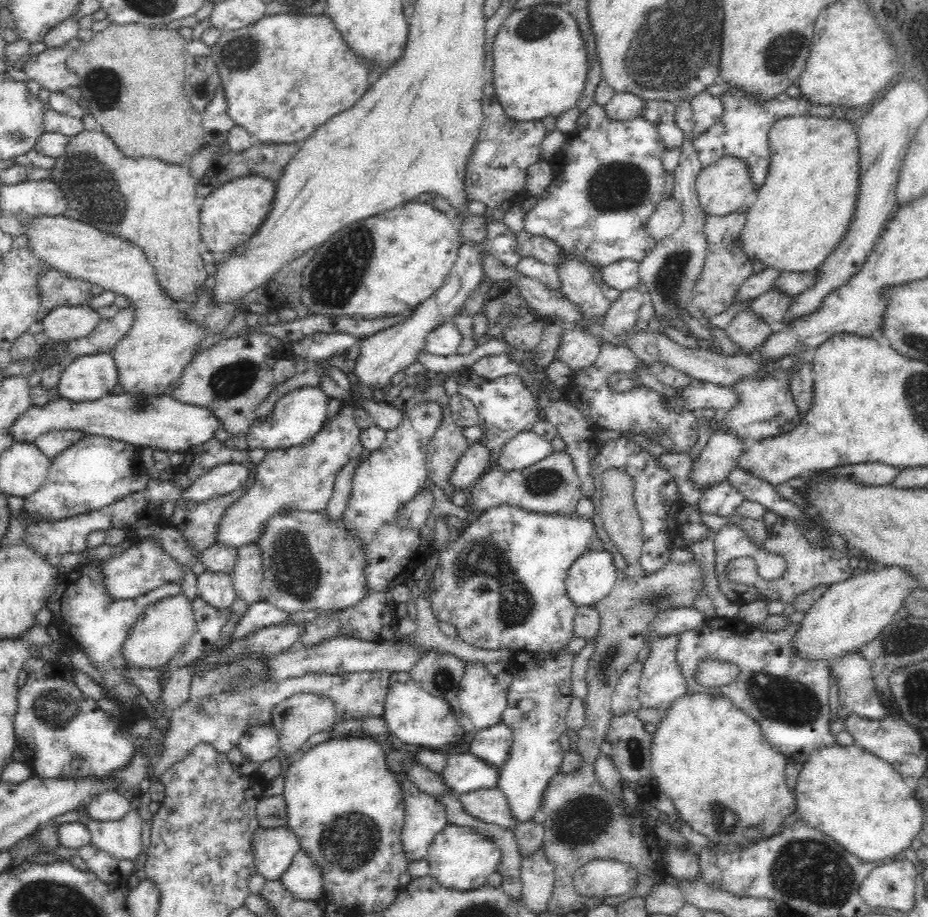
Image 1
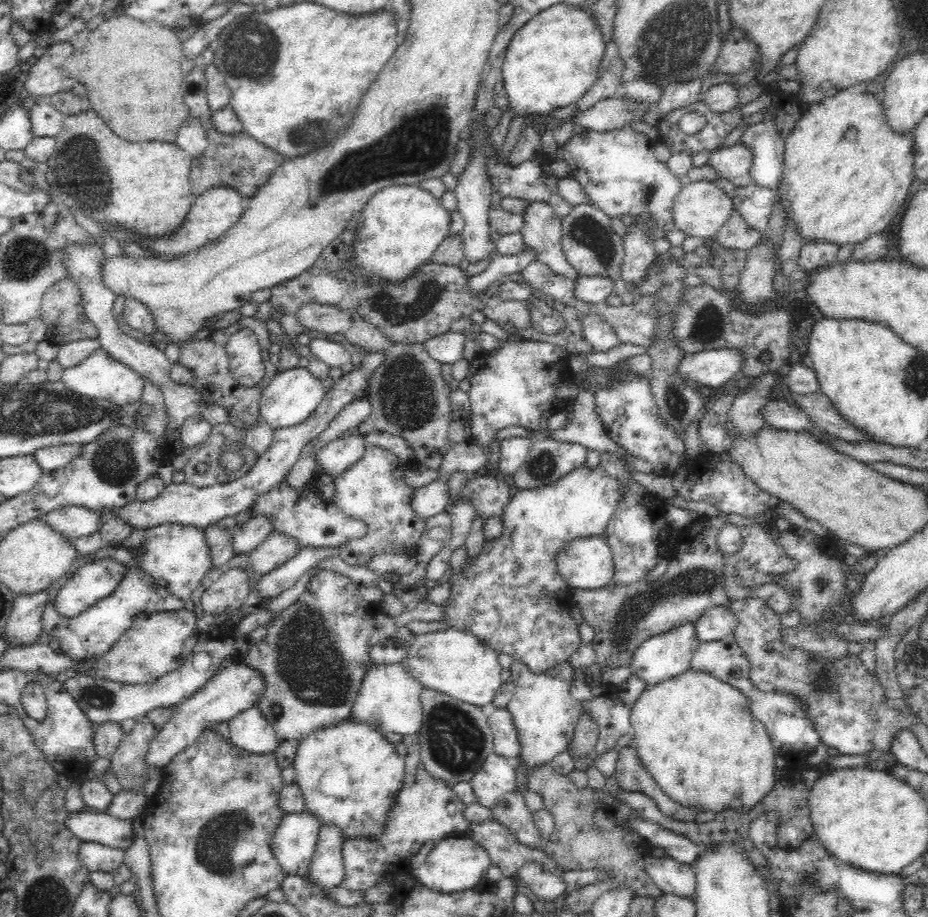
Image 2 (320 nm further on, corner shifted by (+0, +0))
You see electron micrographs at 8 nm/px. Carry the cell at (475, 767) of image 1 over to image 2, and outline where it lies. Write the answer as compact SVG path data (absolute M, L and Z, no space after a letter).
M495 752L488 756L469 784L478 797L478 803L491 809L496 802L502 802L506 794L516 793L518 775L515 765Z

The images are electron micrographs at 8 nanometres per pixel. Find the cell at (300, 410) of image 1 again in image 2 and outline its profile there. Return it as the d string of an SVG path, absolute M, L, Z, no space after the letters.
M296 366L290 370L277 371L270 384L260 391L259 414L273 429L295 426L314 413L326 393L321 381L307 368Z

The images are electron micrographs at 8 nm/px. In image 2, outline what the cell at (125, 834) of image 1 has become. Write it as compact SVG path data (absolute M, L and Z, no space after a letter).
M102 811L68 812L65 826L76 838L126 850L134 838L131 820L117 820Z

